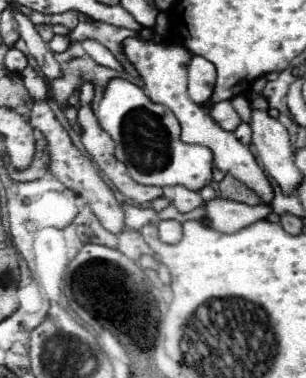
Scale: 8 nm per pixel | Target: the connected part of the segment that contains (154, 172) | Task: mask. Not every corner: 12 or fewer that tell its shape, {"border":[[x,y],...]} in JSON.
{"border":[[112,79],[96,119],[134,181],[200,191],[212,151],[174,113]]}

